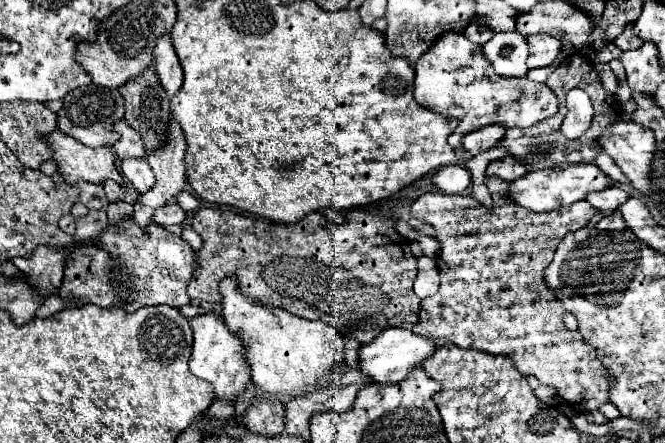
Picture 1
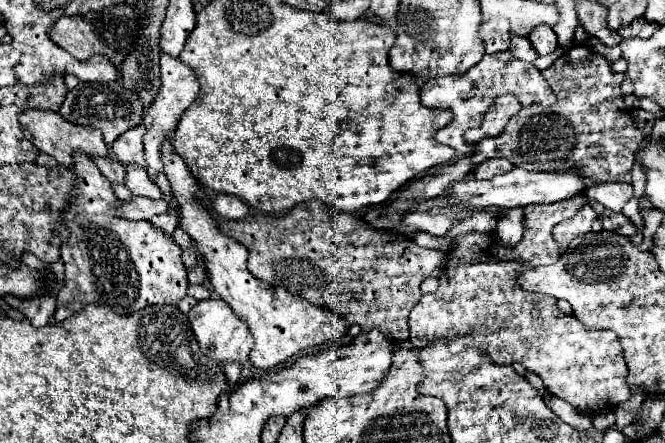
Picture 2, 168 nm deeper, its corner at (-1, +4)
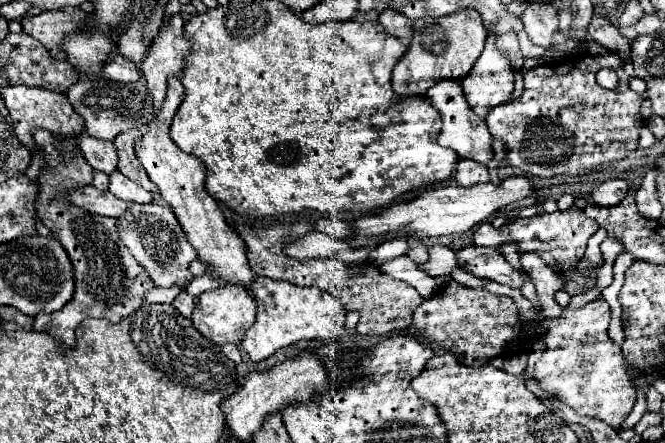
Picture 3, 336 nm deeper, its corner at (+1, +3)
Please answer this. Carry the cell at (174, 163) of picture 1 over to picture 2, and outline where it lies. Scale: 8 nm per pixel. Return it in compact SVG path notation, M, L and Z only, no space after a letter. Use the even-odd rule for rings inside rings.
M167 54L161 56L161 82L163 82L163 86L161 86L155 102L147 110L147 116L145 116L147 134L143 136L147 172L149 172L153 182L163 172L163 162L161 162L161 146L163 146L163 142L165 140L173 140L173 134L175 134L175 128L177 128L177 122L179 122L181 114L185 112L185 108L189 108L193 104L193 100L199 94L199 82L197 82L195 74L191 72L191 68L185 66L181 60L171 58Z

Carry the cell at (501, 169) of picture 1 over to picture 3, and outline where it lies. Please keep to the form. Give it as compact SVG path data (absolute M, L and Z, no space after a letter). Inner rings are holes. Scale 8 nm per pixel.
M459 159L455 183L461 183L461 187L469 187L473 183L487 183L487 181L489 181L487 165L469 159Z

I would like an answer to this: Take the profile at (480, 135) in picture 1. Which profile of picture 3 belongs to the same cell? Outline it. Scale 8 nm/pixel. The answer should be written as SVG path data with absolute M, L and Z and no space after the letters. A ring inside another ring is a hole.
M487 37L485 49L471 73L461 81L469 105L481 119L489 115L491 109L509 101L513 93L513 69L509 57L495 47L497 37Z

